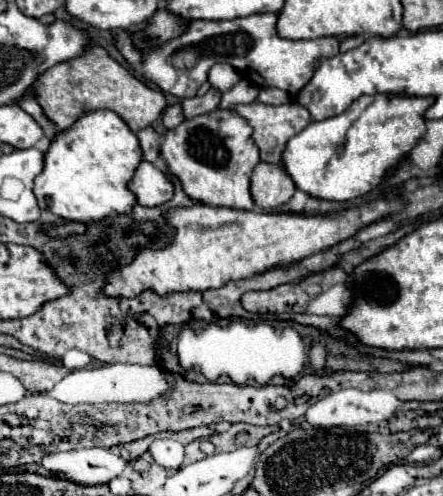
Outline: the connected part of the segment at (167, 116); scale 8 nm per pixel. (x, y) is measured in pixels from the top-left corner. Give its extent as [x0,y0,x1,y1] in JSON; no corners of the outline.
[162,104,184,130]

